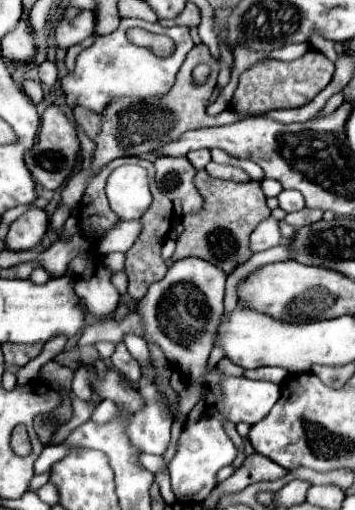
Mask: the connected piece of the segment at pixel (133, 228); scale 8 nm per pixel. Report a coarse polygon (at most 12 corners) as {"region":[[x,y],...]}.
{"region":[[122,220],[104,236],[102,254],[126,252],[140,234],[140,220]]}

